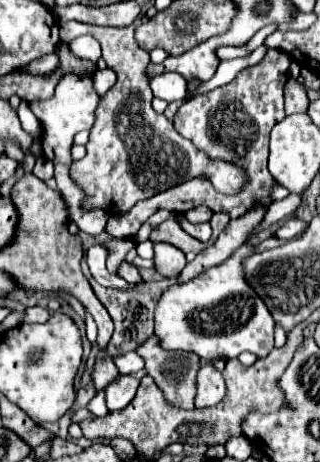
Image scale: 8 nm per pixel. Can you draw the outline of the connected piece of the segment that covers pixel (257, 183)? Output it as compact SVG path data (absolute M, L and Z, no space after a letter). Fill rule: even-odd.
M270 49L266 53L266 59L254 67L242 69L236 79L224 87L218 87L210 93L196 95L178 109L174 117L176 131L190 139L198 149L208 153L208 157L214 159L228 159L236 161L238 165L246 165L250 171L250 185L244 189L244 193L238 193L236 197L226 197L214 191L210 181L186 181L182 185L170 187L168 191L162 191L150 199L138 201L130 211L110 215L106 223L106 233L116 239L128 239L134 237L140 229L140 225L154 215L158 209L168 209L172 213L185 213L194 205L206 205L214 213L226 213L232 219L242 217L248 211L256 207L268 207L272 203L272 185L276 183L270 175L266 163L268 163L268 137L272 127L286 117L284 113L284 95L282 89L288 81L288 67L292 59L288 53L280 49Z

